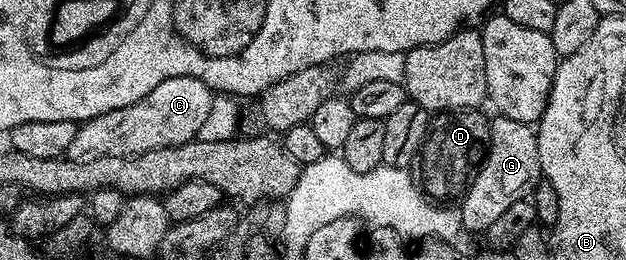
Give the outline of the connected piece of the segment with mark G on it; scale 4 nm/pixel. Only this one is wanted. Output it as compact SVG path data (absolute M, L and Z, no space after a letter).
M496 115L494 119L490 121L491 139L487 154L483 157L461 200L461 203L463 203L461 205L463 214L462 227L464 229L468 228L471 232L479 232L479 234L486 233L487 228L493 226L493 222L497 222L497 218L501 218L501 214L505 214L505 210L509 210L509 206L513 206L513 202L522 200L528 194L534 193L541 180L537 138L535 137L536 129L532 125L517 122L508 116Z

